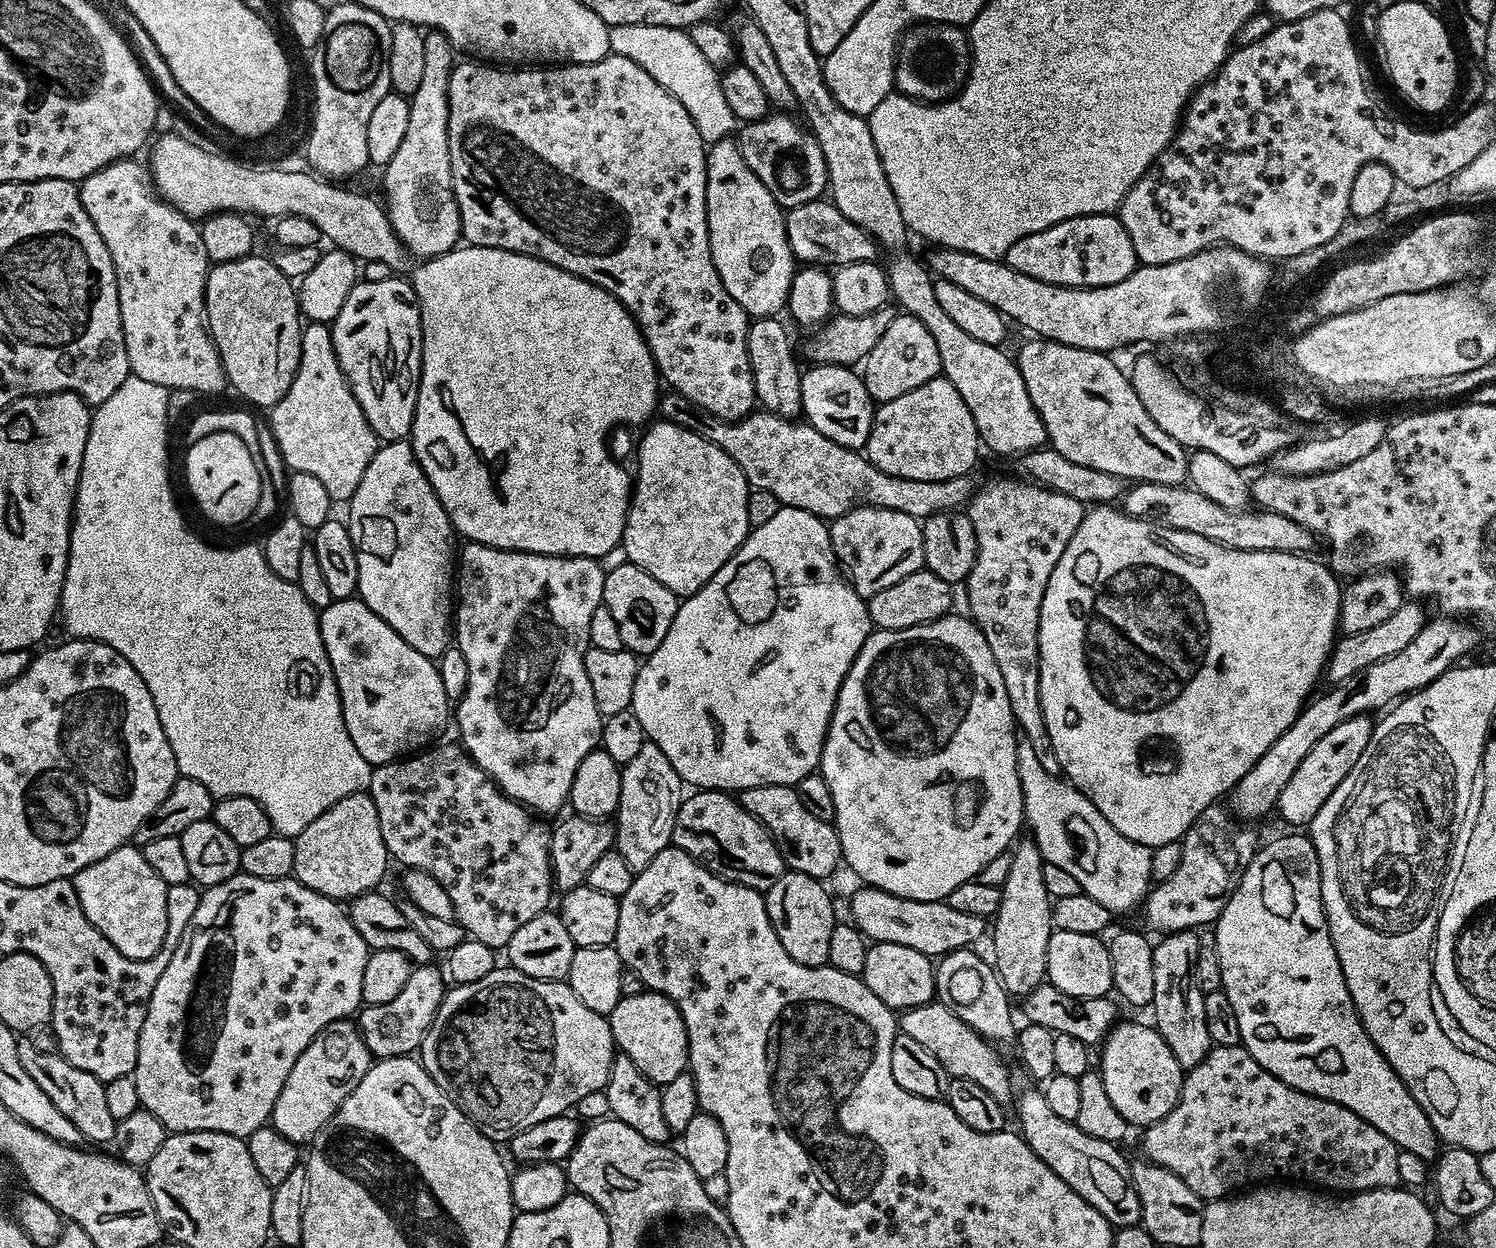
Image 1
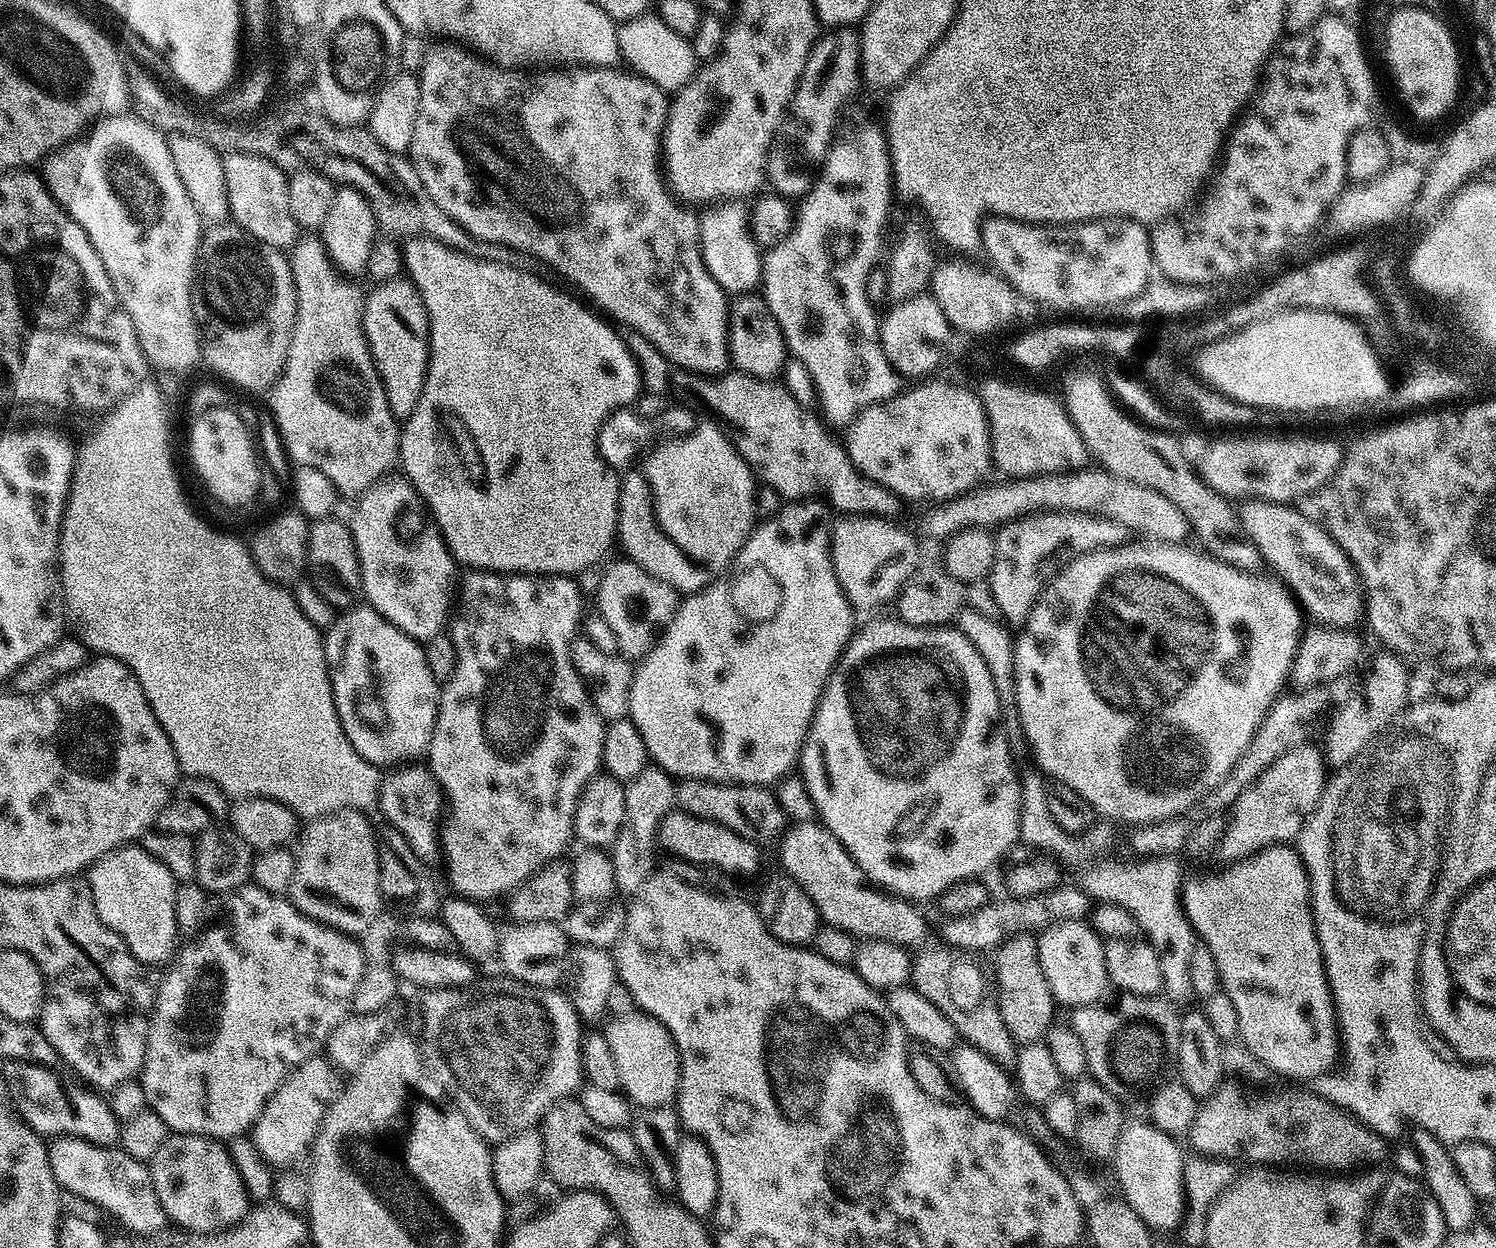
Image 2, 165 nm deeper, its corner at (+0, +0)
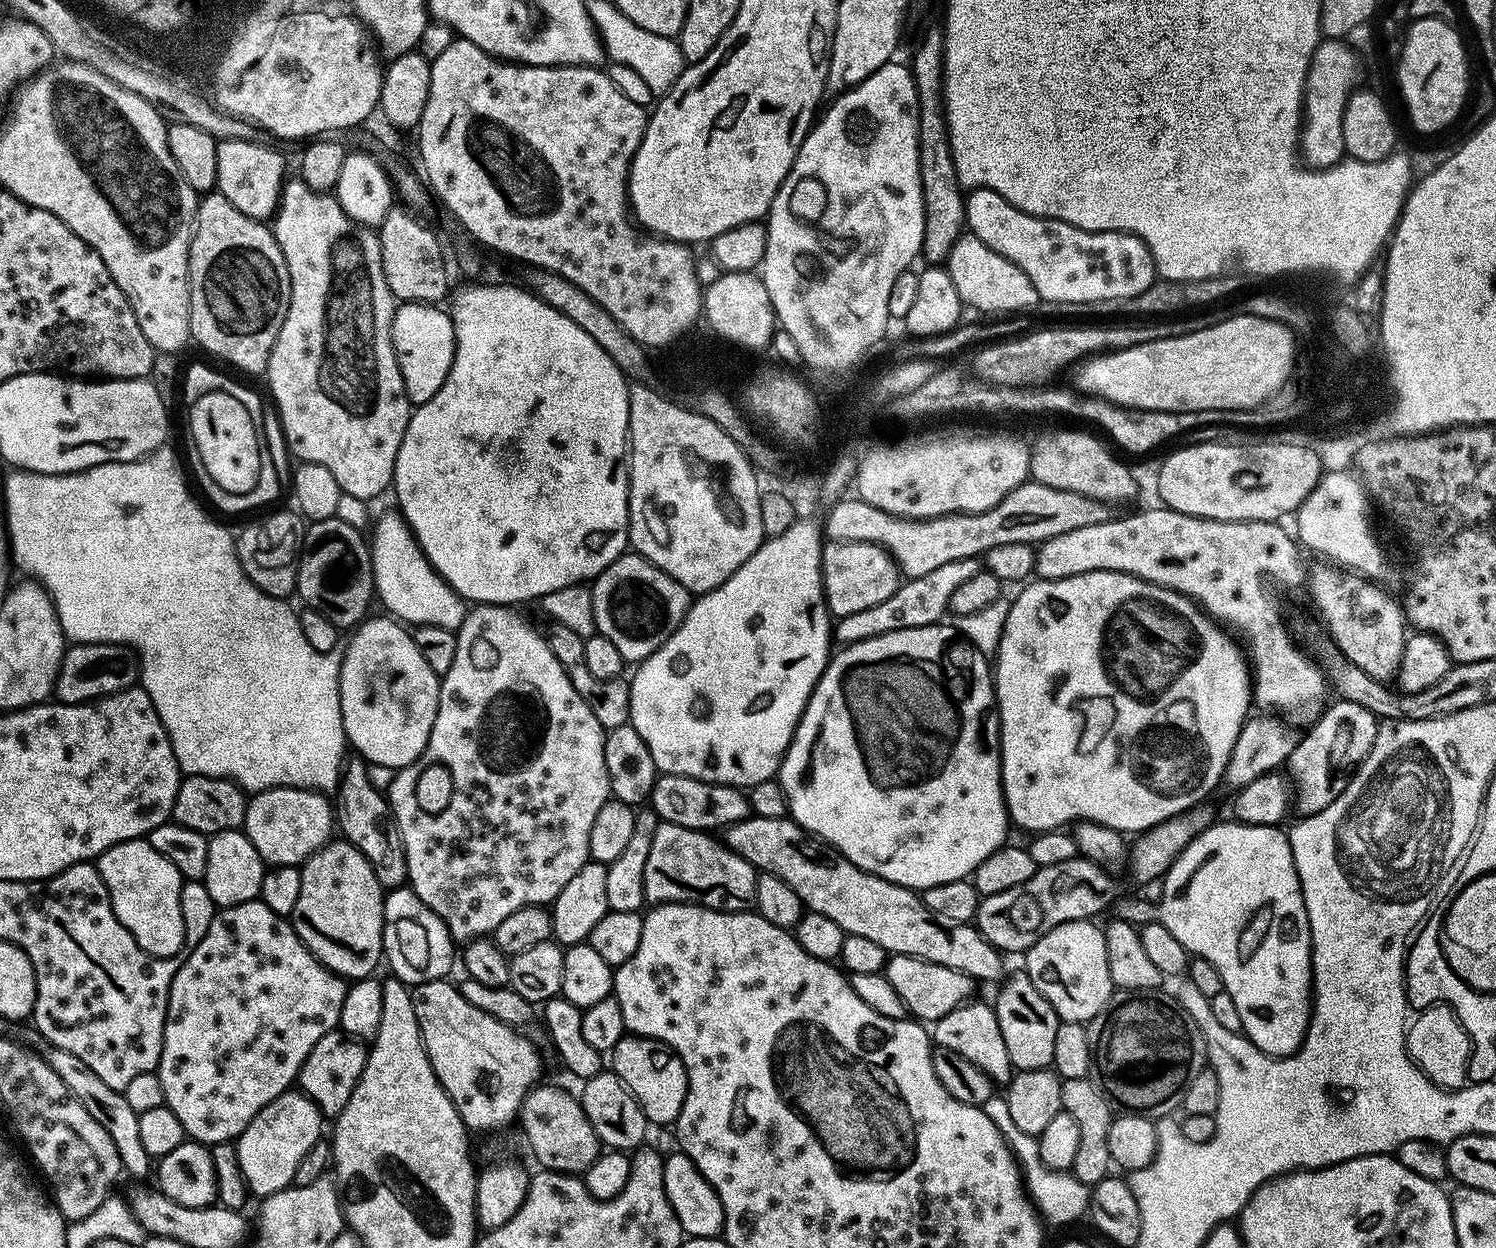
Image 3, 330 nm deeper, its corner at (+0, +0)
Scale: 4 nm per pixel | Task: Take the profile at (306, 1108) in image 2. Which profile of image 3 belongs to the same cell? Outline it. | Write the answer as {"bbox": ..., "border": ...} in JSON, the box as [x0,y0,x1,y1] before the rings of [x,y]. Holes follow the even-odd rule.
{"bbox":[236,1090,322,1198],"border":[[[299,1090],[283,1092],[270,1102],[236,1137],[238,1166],[242,1166],[242,1178],[253,1197],[263,1198],[283,1188],[293,1187],[298,1162],[306,1158],[306,1150],[322,1139],[322,1117],[319,1106]]]}

